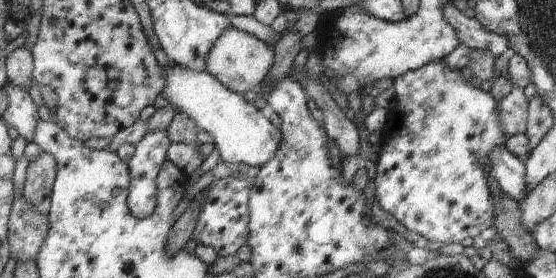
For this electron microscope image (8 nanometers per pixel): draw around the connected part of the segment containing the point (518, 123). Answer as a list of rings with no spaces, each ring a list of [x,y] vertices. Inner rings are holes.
[[[512,87],[511,91],[496,103],[501,131],[507,136],[524,134],[527,125],[526,109],[528,100],[523,95],[523,89]]]

